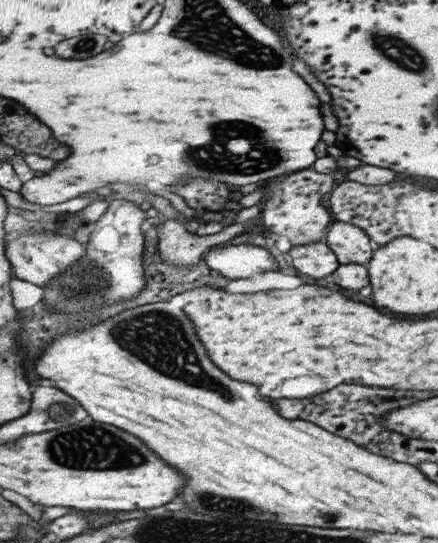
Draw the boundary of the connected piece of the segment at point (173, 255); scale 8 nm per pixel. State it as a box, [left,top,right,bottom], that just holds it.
[156,217,213,267]

